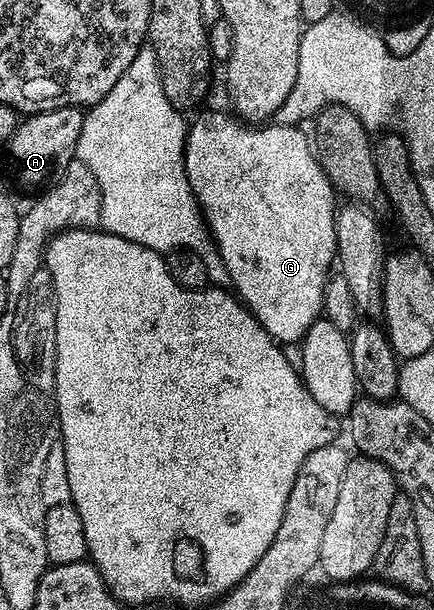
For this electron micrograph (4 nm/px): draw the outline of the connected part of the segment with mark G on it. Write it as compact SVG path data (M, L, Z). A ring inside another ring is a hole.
M211 111L204 119L192 122L187 128L187 140L185 141L185 173L189 185L195 194L195 202L201 208L201 214L207 224L211 238L215 240L215 248L219 250L223 258L225 269L229 273L234 290L238 298L242 300L248 311L255 316L257 322L275 338L276 343L286 345L298 344L309 328L315 324L316 319L323 315L323 290L327 280L333 271L333 264L337 259L337 241L335 240L335 203L336 188L330 177L323 171L323 166L315 158L312 144L299 132L295 125L248 125L246 122L237 121L234 114L226 115L223 111Z

